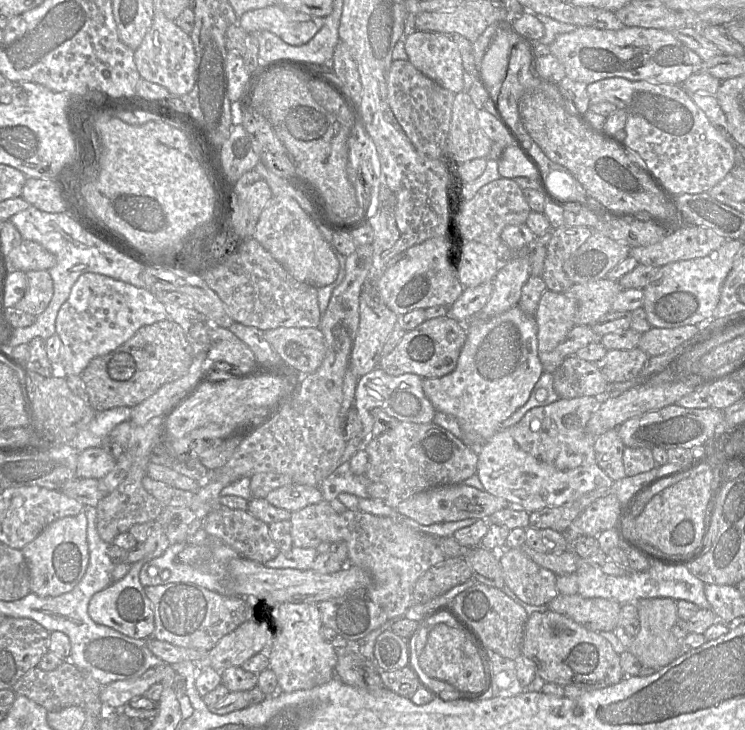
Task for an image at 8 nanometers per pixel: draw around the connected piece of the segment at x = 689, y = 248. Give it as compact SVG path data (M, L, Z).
M685 225L655 244L631 247L629 256L639 264L661 267L676 261L705 257L726 241L725 237L711 228Z

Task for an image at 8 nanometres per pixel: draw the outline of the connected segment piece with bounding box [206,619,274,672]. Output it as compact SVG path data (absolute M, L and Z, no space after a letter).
M253 619L243 622L214 645L207 653L206 664L218 672L231 666L241 666L273 640L274 629L269 623L270 619L267 622Z

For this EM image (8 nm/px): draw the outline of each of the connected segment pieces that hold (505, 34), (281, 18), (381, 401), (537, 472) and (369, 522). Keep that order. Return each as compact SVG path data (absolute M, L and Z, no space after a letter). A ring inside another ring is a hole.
M511 23L500 24L483 56L479 76L495 104L507 74L511 52L521 38L512 29Z
M281 4L245 12L238 25L247 33L267 30L293 46L308 43L323 27L325 17L297 12Z
M379 367L358 378L354 406L362 422L362 430L356 437L346 442L344 453L339 459L339 465L349 461L358 450L365 449L367 444L373 439L371 431L374 419L371 415L371 410L375 407L382 409L389 416L398 419L400 422L425 424L433 421L436 410L423 391L422 381L422 377L411 373L391 376Z
M500 429L482 447L477 449L478 462L476 475L484 490L489 494L505 499L513 509L523 509L528 513L545 507L559 507L572 502L586 493L599 488L611 488L614 481L599 467L592 464L574 469L561 470L543 462L519 447L509 429Z
M322 500L319 503L311 504L304 507L301 510L292 512L289 521L291 523L291 538L292 538L293 546L298 548L315 548L316 549L323 542L333 543L337 541L343 541L346 543L347 549L348 549L348 564L346 565L358 566L362 568L363 570L365 570L366 572L368 572L368 574L371 577L371 583L369 584L369 586L365 588L360 588L352 592L349 592L341 597L318 603L318 609L321 615L322 624L334 630L338 635L340 635L347 641L357 641L357 640L363 639L365 636L370 634L372 631L378 629L389 620L394 618L405 617L406 613L408 613L410 607L412 606L412 592L417 580L431 567L438 565L447 559L447 557L442 552L442 550L436 545L437 537L423 533L418 530L413 530L408 525L403 523L402 519L398 520L397 518L380 517L380 516L375 516L375 515L361 512L361 511L351 511L351 510L346 510L345 512L337 513L331 507L330 503L327 502L326 500Z

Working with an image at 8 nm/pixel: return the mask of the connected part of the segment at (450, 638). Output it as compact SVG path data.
M436 624L427 636L426 645L421 647L418 660L429 677L447 683L447 691L435 690L435 695L443 700L476 699L481 690L489 687L489 667L483 667L474 646L456 627Z

